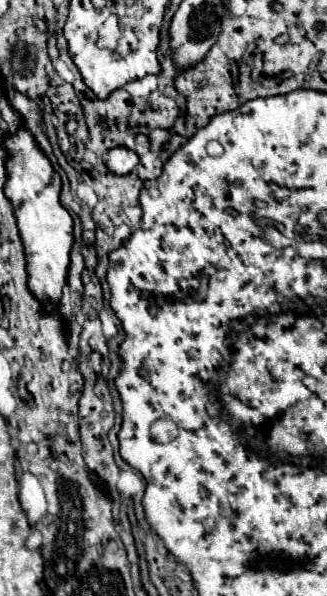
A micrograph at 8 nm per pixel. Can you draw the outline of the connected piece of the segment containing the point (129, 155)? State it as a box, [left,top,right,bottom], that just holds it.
[108,147,140,175]

